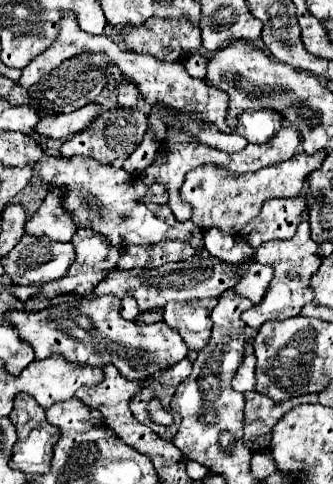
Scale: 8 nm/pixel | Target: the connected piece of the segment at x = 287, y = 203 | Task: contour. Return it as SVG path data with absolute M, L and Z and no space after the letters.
M303 196L265 200L261 212L241 230L241 236L253 248L275 238L291 238L297 232L305 208L307 202Z

